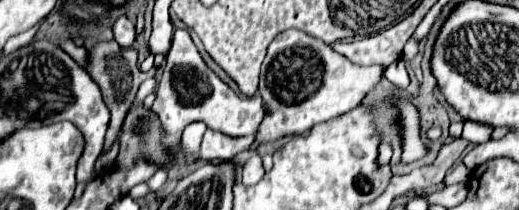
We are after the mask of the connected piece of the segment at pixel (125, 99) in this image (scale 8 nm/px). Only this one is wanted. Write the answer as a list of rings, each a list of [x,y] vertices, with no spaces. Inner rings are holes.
[[[106,41],[106,43],[98,43],[92,51],[90,51],[90,63],[86,67],[86,71],[90,73],[90,77],[98,83],[100,91],[102,91],[102,97],[110,109],[110,123],[108,123],[108,131],[106,131],[106,141],[104,141],[104,153],[114,145],[118,133],[120,133],[120,127],[122,127],[122,121],[128,113],[128,107],[132,105],[134,97],[136,97],[136,91],[140,87],[140,83],[146,79],[146,73],[140,75],[140,69],[136,65],[136,51],[134,49],[122,49],[116,41]],[[124,77],[132,77],[128,79],[128,87],[124,87],[124,83],[120,83]]]

